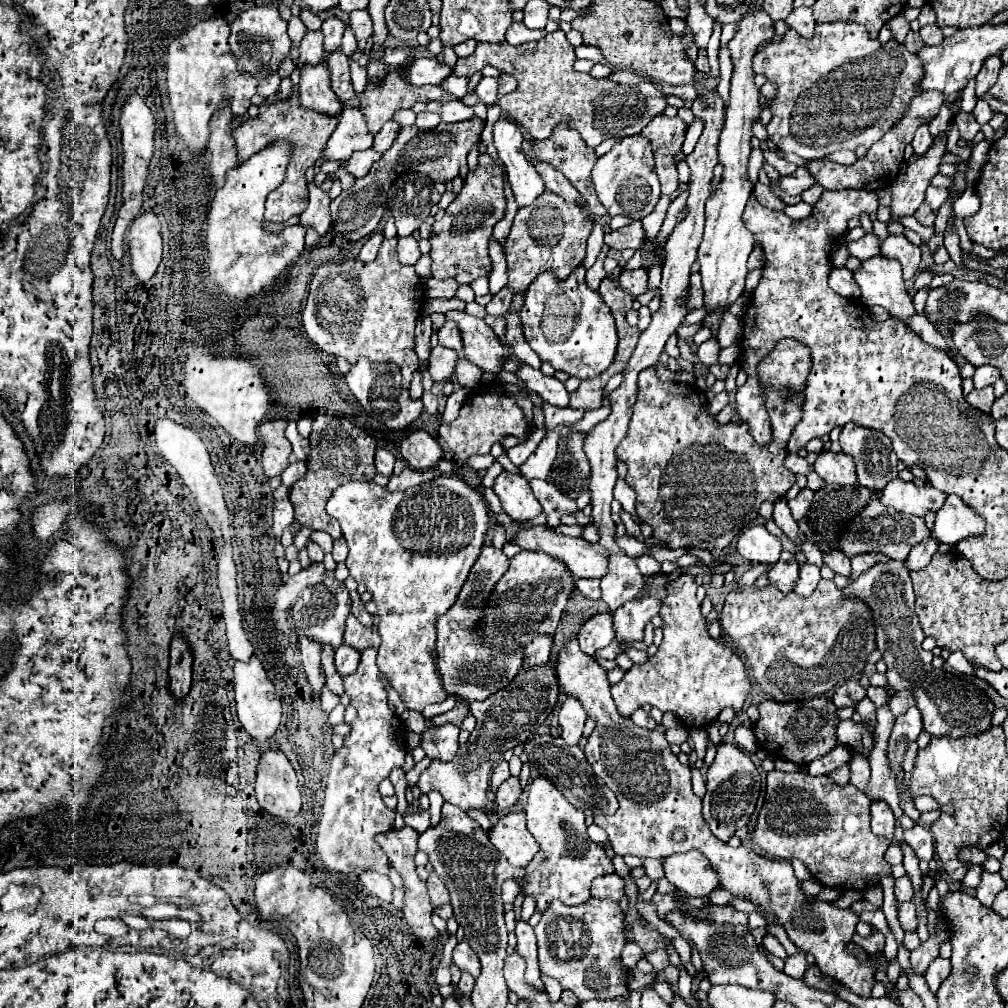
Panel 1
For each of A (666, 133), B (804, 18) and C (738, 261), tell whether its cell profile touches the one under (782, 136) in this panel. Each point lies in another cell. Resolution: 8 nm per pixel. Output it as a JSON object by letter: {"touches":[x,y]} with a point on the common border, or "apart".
{"A":"apart","B":{"touches":[802,35]},"C":{"touches":[751,63]}}

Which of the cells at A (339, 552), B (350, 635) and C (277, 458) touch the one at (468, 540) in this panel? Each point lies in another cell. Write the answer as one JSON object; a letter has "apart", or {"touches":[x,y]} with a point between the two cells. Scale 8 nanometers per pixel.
{"A":{"touches":[347,547]},"B":{"touches":[379,637]},"C":"apart"}

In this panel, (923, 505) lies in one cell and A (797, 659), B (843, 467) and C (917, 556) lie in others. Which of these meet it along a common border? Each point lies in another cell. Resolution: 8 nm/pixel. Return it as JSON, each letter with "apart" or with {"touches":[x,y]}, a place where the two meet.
{"A":"apart","B":"apart","C":"apart"}

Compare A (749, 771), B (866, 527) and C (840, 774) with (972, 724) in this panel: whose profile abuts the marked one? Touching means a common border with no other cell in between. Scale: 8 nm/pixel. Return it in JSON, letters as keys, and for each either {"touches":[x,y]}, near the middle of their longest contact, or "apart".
{"A":"apart","B":{"touches":[896,559]},"C":"apart"}

